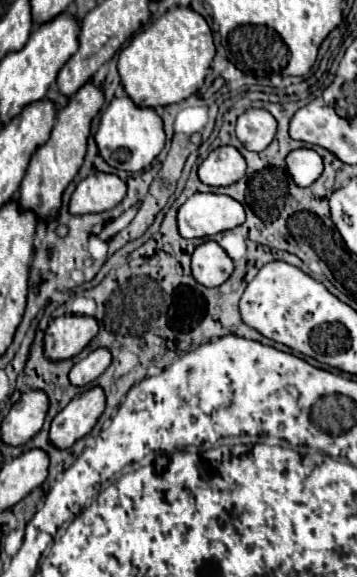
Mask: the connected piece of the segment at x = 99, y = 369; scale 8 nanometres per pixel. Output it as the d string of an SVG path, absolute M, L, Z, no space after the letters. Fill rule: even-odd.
M99 347L95 351L91 351L85 359L77 361L69 373L69 379L73 381L73 385L85 387L87 383L95 381L111 363L111 353L105 347Z

